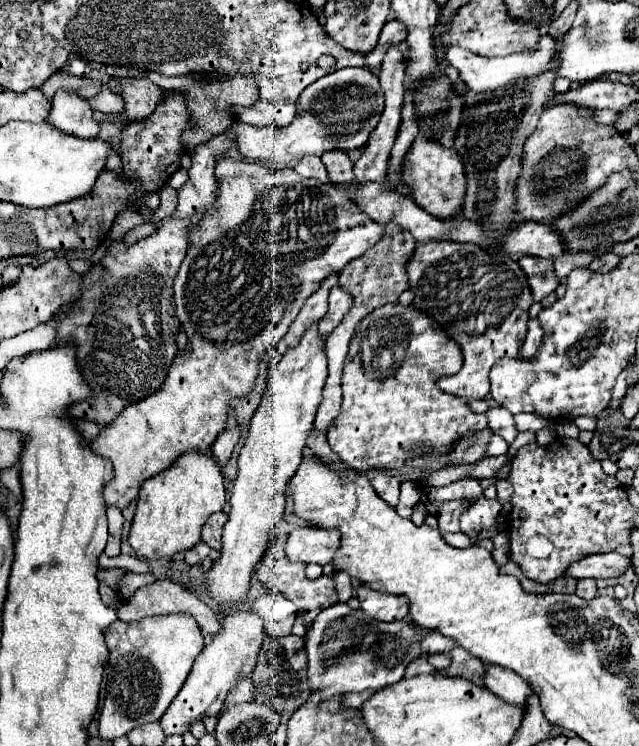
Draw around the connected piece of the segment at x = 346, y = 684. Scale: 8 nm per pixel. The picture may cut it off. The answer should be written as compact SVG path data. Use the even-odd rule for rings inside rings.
M346 603L332 605L328 609L322 609L320 615L312 621L312 627L306 631L306 651L308 651L308 685L312 693L320 693L322 701L344 695L344 693L360 693L366 689L382 689L390 683L396 683L404 677L406 665L420 655L420 639L422 633L408 627L406 621L394 621L394 623L374 623L374 635L370 631L370 617L360 609L350 609Z

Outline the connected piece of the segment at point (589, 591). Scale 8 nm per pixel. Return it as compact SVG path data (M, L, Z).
M578 579L576 595L582 599L592 599L596 595L596 583L594 579Z

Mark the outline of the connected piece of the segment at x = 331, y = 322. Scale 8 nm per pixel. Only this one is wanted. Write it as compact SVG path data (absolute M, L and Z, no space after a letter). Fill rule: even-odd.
M340 285L330 289L330 297L328 297L328 311L326 315L320 319L318 323L318 331L328 337L336 325L342 321L342 317L348 313L348 309L352 307L352 299L348 299L348 291Z

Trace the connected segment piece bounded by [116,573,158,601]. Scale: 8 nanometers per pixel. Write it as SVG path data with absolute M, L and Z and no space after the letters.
M126 573L120 583L118 583L118 597L122 601L128 601L132 597L132 593L136 593L140 587L146 587L148 583L158 581L158 577L154 573Z

